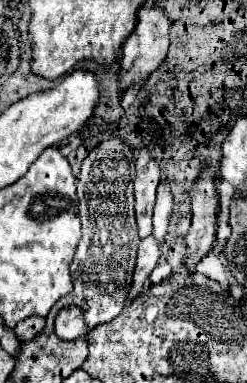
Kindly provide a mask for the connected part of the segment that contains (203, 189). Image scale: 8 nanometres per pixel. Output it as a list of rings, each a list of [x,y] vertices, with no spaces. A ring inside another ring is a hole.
[[[204,168],[196,180],[192,196],[192,226],[186,234],[186,258],[184,268],[196,272],[196,264],[210,252],[216,232],[216,206],[218,206],[218,182],[216,170]]]

